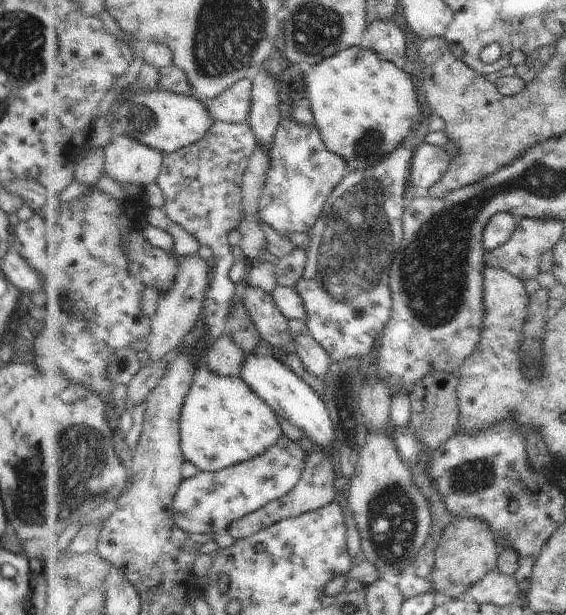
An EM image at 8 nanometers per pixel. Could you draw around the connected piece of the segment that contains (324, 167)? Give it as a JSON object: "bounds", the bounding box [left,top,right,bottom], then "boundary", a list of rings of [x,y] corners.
{"bounds":[259,116,348,238],"boundary":[[[292,116],[283,118],[275,145],[270,152],[272,169],[262,195],[259,217],[284,238],[294,233],[312,234],[326,203],[348,173],[348,159],[334,153],[316,123],[302,125]]]}

